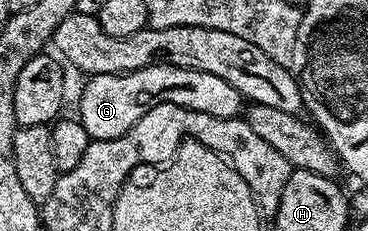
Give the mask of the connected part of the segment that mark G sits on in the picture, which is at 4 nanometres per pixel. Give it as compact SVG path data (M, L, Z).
M155 64L145 66L139 70L129 70L127 74L91 74L85 79L86 87L78 98L78 111L76 117L84 124L91 140L116 140L132 128L154 106L160 104L176 104L187 106L189 110L196 112L208 112L208 116L220 116L221 118L236 118L243 113L244 99L228 80L220 80L220 76L212 76L212 72L200 72L190 70L187 66L172 66L169 64Z

